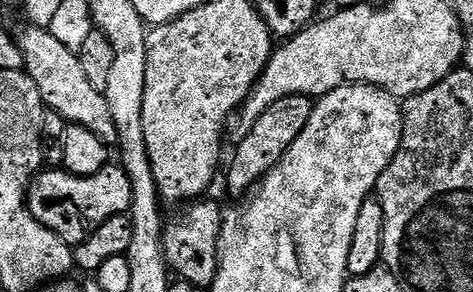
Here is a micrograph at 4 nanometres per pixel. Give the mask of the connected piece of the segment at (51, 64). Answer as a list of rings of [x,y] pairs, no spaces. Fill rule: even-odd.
[[[25,25],[18,33],[18,44],[24,57],[23,70],[38,85],[38,93],[44,99],[44,106],[49,111],[57,111],[68,123],[90,129],[101,141],[112,145],[117,142],[114,117],[110,117],[110,105],[104,99],[104,92],[94,89],[86,81],[79,54],[71,52],[62,45],[50,31],[40,27]]]

